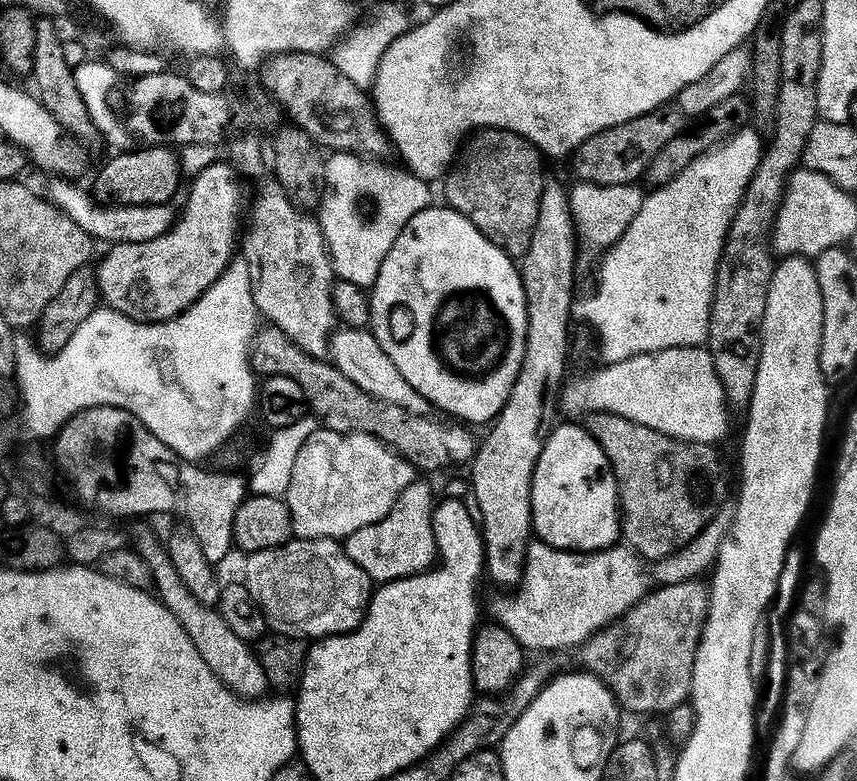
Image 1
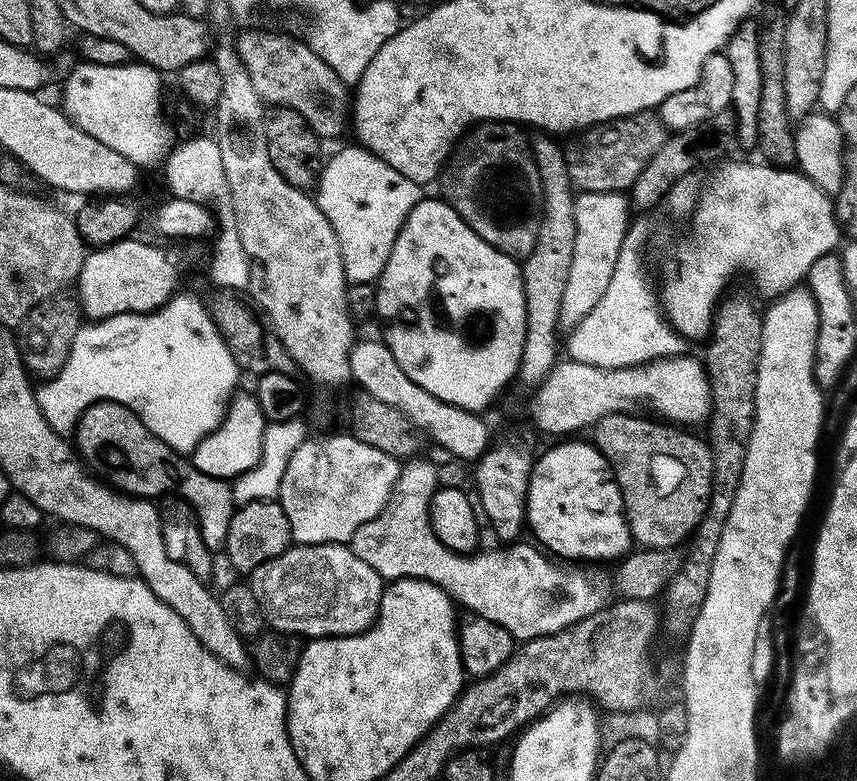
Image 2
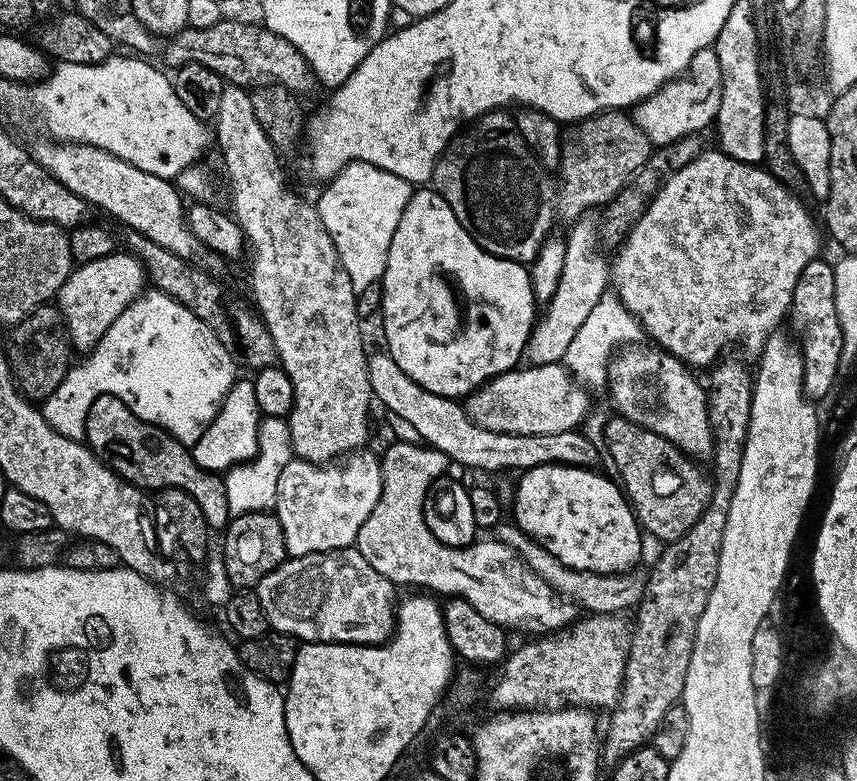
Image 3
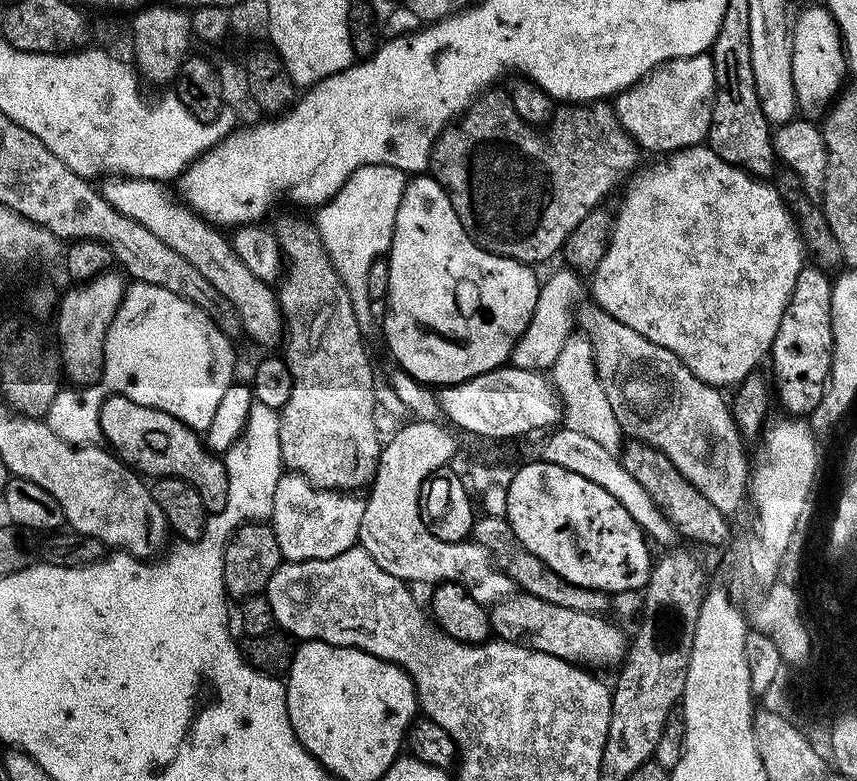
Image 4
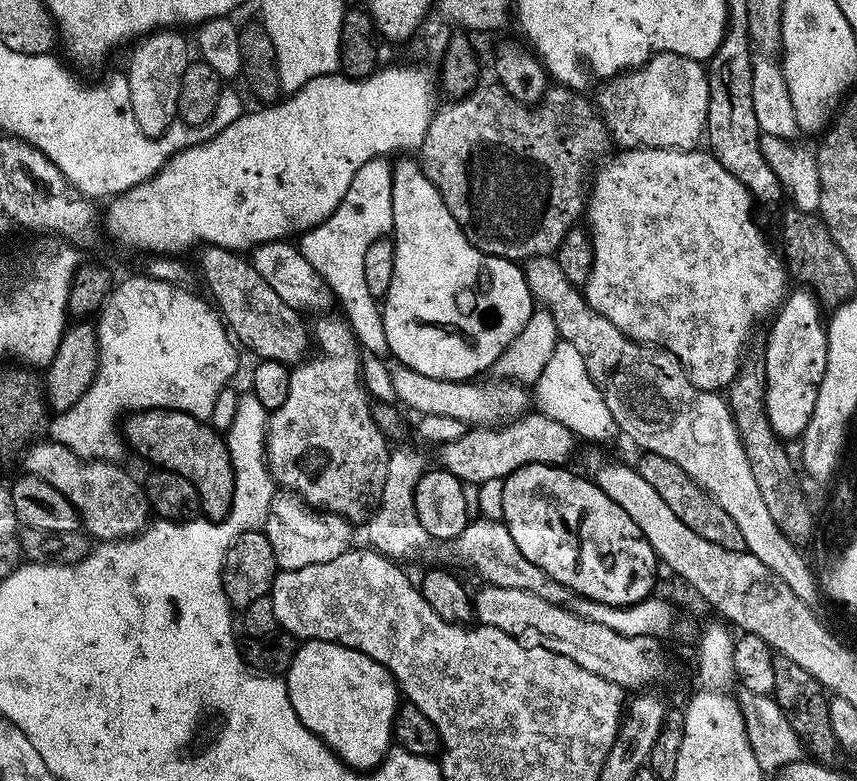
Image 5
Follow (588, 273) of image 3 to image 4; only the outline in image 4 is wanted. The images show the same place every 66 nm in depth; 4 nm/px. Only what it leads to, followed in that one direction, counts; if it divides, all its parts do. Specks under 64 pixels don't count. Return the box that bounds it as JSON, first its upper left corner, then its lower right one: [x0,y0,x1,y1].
[510,266,586,373]

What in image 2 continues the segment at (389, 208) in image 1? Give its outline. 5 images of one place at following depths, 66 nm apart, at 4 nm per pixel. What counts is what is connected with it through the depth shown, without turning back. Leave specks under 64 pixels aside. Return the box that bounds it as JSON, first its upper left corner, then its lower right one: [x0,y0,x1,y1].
[314,146,422,284]

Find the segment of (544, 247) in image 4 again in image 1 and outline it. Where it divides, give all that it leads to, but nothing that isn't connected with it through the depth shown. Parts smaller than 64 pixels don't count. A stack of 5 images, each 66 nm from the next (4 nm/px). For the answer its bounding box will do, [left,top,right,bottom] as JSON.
[443,108,685,257]

